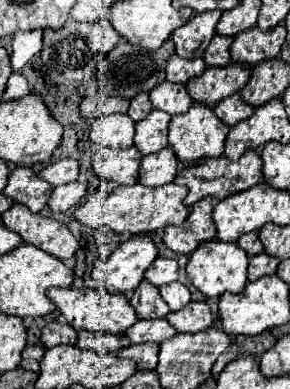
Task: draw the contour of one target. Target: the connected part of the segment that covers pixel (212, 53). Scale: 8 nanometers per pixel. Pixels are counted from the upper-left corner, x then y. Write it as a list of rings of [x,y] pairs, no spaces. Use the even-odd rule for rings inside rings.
[[[215,35],[211,39],[211,45],[207,47],[207,53],[203,55],[205,63],[209,67],[225,67],[231,63],[231,55],[229,55],[229,47],[231,47],[233,39],[231,37],[223,37],[223,35]]]

